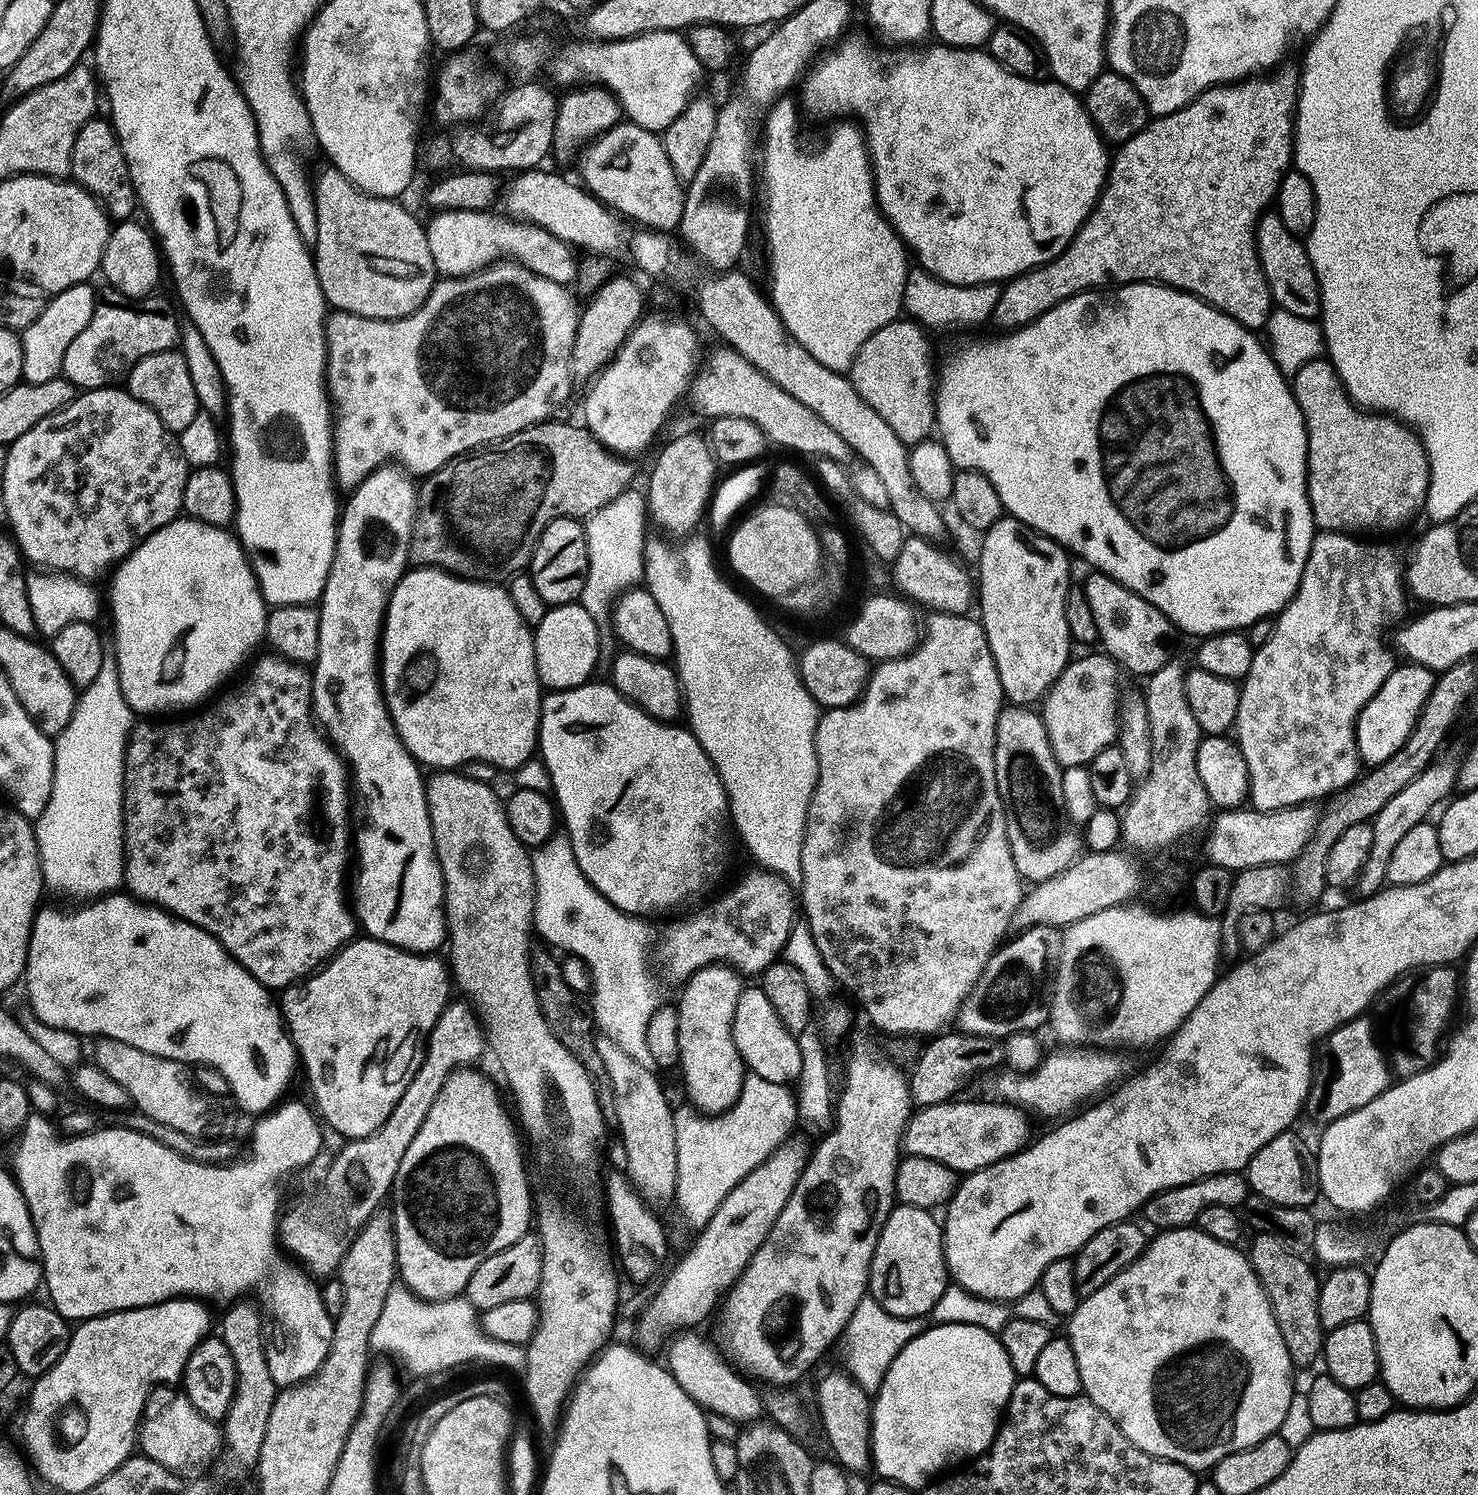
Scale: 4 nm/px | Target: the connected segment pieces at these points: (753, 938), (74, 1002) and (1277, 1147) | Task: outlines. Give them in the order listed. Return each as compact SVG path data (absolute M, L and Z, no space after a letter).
M752 866L729 892L722 893L713 904L708 904L694 916L688 916L685 920L669 926L664 941L661 944L659 941L658 952L660 948L660 960L674 979L688 982L696 972L706 967L727 964L744 974L763 974L771 964L781 959L783 950L792 936L792 930L798 924L798 896L793 885L782 879L779 871L767 872L768 870L764 866Z
M109 894L103 898L97 898L83 906L76 906L73 912L67 912L64 908L41 907L36 913L36 920L32 924L32 947L28 954L28 970L26 973L26 985L32 1000L36 1003L36 1012L40 1015L40 1022L51 1028L67 1028L77 1034L89 1032L92 1038L109 1038L130 1042L132 1046L138 1046L140 1050L146 1050L150 1054L159 1056L171 1056L173 1060L181 1061L189 1066L205 1064L213 1068L222 1079L228 1083L236 1104L244 1112L256 1112L255 1114L268 1114L273 1111L285 1099L288 1087L292 1084L292 1075L298 1072L298 1048L294 1043L289 1025L282 1015L282 1008L272 1001L273 993L265 988L252 973L235 960L232 955L217 942L209 932L194 926L190 922L180 920L171 912L156 907L155 904L145 904L137 900L131 894Z
M1289 1130L1270 1138L1254 1158L1250 1158L1246 1169L1248 1187L1253 1193L1278 1207L1308 1208L1321 1195L1319 1178L1313 1157L1308 1156L1304 1144Z

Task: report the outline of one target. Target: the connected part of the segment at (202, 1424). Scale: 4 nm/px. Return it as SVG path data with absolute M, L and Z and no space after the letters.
M157 1386L152 1389L140 1418L138 1448L143 1455L185 1478L196 1478L211 1466L222 1452L222 1428L206 1418L176 1386Z

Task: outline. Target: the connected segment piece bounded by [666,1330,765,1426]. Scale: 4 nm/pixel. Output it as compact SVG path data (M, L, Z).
M692 1330L681 1331L673 1339L677 1340L667 1345L666 1367L678 1382L678 1386L682 1386L682 1390L686 1390L686 1394L690 1394L692 1401L703 1408L705 1413L722 1414L722 1418L730 1418L741 1426L759 1421L765 1413L757 1385L736 1371L723 1355L720 1357L702 1337L695 1336L696 1334Z

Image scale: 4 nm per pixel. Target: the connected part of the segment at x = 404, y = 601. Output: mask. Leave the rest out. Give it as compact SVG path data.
M416 566L411 570L405 571L404 576L396 583L396 587L392 590L392 597L388 599L388 610L384 613L384 623L382 625L382 691L384 693L384 702L388 705L388 717L392 719L392 724L396 728L396 733L399 734L401 742L406 746L406 750L416 763L428 770L456 770L465 762L483 762L485 765L491 766L497 770L503 768L511 768L517 770L528 760L533 759L534 753L538 748L538 733L540 731L540 721L542 719L542 685L540 675L536 669L536 642L534 632L528 624L526 624L518 610L515 608L514 602L511 600L509 593L502 587L495 588L495 583L481 582L476 578L465 578L457 576L451 572L444 571L443 568L434 568L431 566Z

